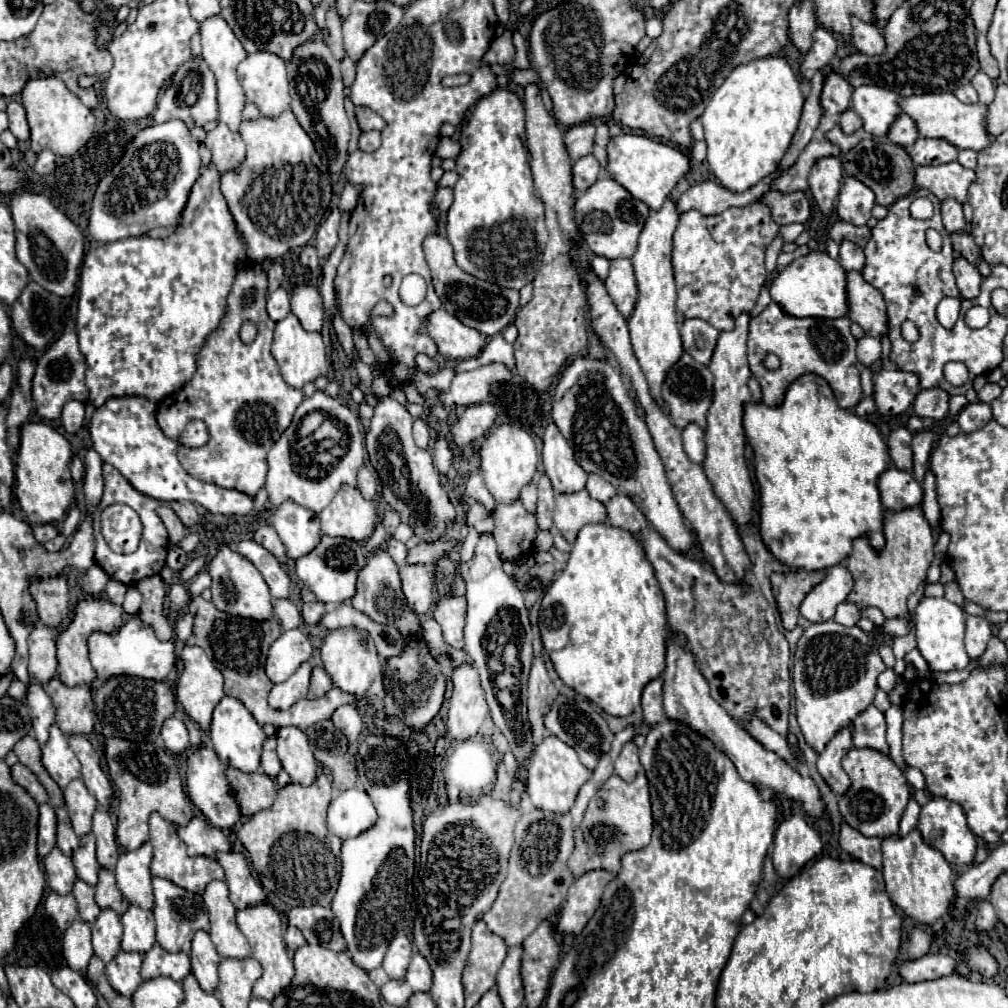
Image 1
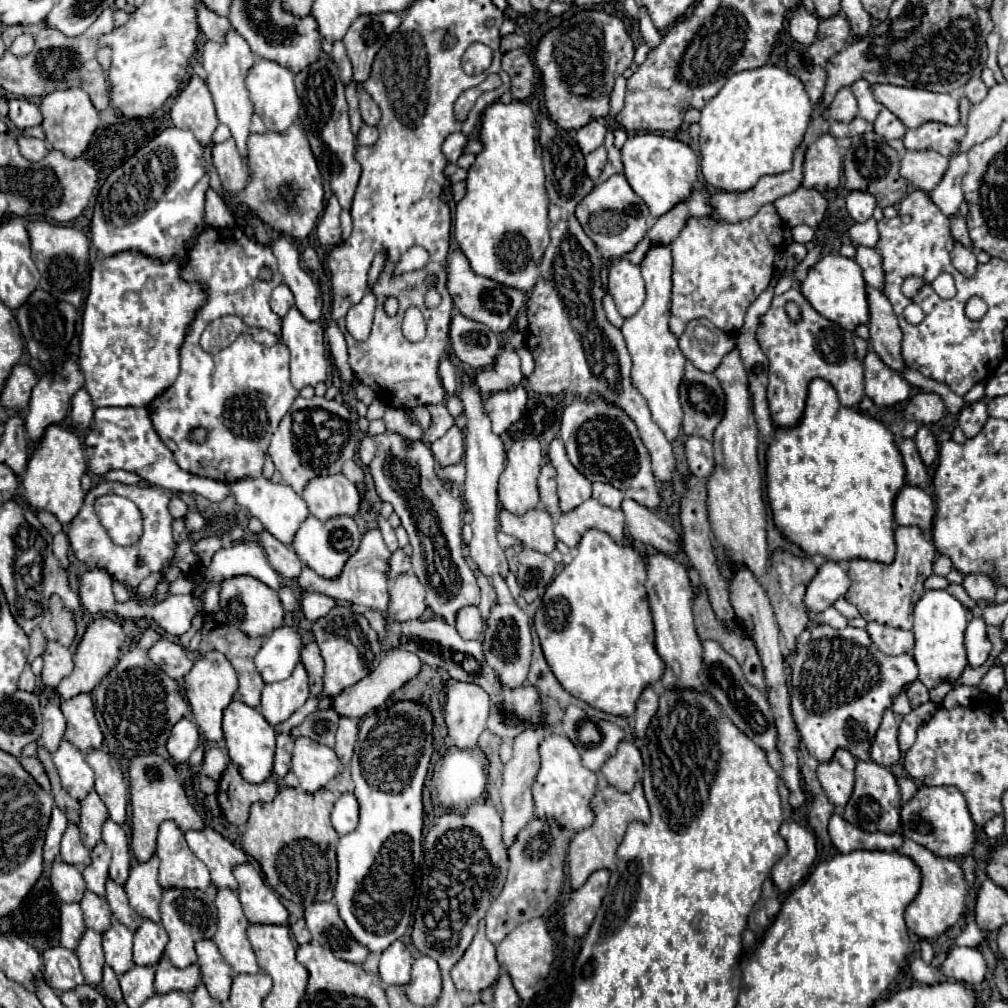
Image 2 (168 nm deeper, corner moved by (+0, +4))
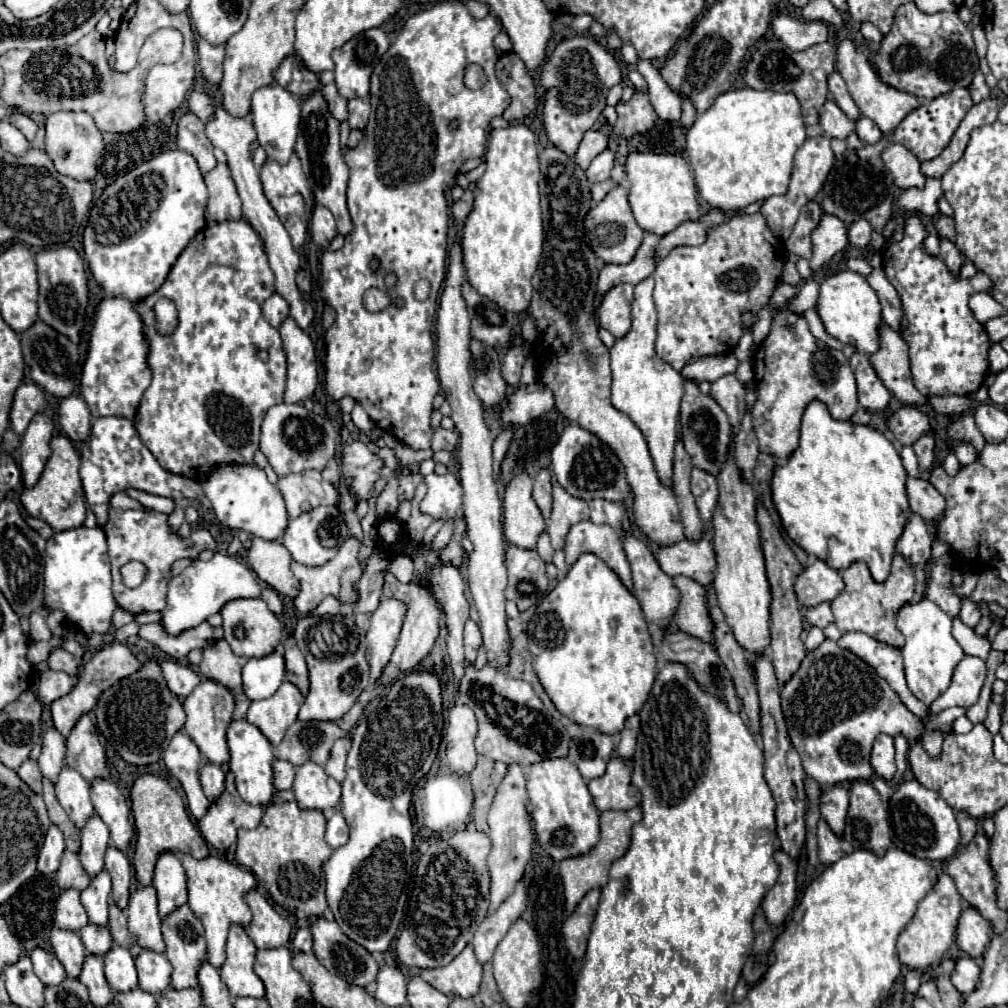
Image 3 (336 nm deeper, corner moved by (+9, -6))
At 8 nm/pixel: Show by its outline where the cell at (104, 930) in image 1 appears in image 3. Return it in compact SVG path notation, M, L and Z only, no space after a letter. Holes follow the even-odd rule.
M114 944L110 952L104 954L104 974L114 992L130 992L138 988L134 958L126 952L126 948L118 948Z

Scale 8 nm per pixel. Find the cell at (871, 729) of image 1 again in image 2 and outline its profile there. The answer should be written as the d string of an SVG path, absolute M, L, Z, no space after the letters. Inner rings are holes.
M887 708L883 712L883 720L881 720L881 726L873 738L873 744L871 744L871 760L873 762L879 762L883 766L891 766L899 760L901 752L897 748L897 728L899 728L899 722L895 718L895 714Z

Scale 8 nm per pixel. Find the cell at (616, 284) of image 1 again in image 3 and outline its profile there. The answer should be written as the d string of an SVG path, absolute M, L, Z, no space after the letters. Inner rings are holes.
M632 284L614 286L602 300L598 308L598 324L606 328L614 338L624 338L630 330L630 304L632 304Z

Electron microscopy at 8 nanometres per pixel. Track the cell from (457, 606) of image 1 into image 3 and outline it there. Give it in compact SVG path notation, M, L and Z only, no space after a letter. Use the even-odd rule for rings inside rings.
M468 620L466 628L464 628L464 650L466 650L468 662L472 662L472 664L476 662L480 646L482 646L482 632L474 620Z

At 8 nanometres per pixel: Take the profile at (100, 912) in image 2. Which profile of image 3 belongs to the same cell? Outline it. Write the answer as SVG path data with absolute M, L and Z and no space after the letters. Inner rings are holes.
M88 924L78 934L80 934L86 950L94 956L104 956L112 948L112 936L106 928L98 928L96 924Z

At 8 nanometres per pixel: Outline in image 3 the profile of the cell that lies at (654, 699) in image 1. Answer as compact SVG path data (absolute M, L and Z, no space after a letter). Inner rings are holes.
M630 716L626 720L626 728L622 730L622 740L616 748L618 756L624 760L630 760L634 756L634 748L636 748L636 736L638 736L638 728L640 728L640 718L638 716Z

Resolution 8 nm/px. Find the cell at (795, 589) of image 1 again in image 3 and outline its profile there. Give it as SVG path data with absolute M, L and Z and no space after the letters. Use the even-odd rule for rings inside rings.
M760 498L756 500L756 522L760 526L760 542L764 544L762 550L764 550L764 558L766 558L766 574L768 574L770 586L772 586L772 626L770 626L772 664L776 670L778 686L782 688L794 676L794 672L800 668L800 662L806 656L806 648L800 640L802 612L800 612L800 604L798 604L796 592L794 592L794 582L798 578L798 572L802 572L802 564L796 560L794 552L782 538L780 530L774 526L774 522L772 522L770 514L766 512L766 508L762 506Z

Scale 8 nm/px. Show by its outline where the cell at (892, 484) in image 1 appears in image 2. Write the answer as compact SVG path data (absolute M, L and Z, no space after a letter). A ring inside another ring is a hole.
M909 482L903 484L903 488L895 496L895 524L919 526L929 536L933 514L935 504L925 488L913 486Z

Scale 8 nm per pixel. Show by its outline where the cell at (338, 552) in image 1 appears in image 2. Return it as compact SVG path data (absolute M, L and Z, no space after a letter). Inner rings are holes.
M309 516L303 522L303 526L299 528L291 548L295 550L299 560L305 566L309 566L315 574L319 574L325 580L333 580L341 574L341 570L343 570L345 562L349 560L349 556L357 552L359 544L361 544L361 532L359 532L353 518L331 518L327 522L319 522L317 518Z

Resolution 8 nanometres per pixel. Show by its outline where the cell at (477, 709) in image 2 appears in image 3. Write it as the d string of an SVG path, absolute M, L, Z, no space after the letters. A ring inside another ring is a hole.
M462 704L450 710L446 728L446 760L452 772L466 776L476 768L476 748L474 740L478 734L478 720L474 712Z

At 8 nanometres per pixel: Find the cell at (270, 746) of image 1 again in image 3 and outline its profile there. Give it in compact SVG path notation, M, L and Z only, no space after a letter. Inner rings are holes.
M284 760L274 762L274 786L276 790L290 790L294 782L296 768L292 764L286 764Z

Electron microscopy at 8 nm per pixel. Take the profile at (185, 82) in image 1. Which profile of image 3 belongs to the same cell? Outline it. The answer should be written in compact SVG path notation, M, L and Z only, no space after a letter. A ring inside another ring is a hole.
M188 112L178 122L176 144L180 150L184 150L196 158L202 174L208 174L216 166L216 158L212 154L214 146L208 140L204 130L206 130L206 126L200 122L200 118L194 116L192 112Z

